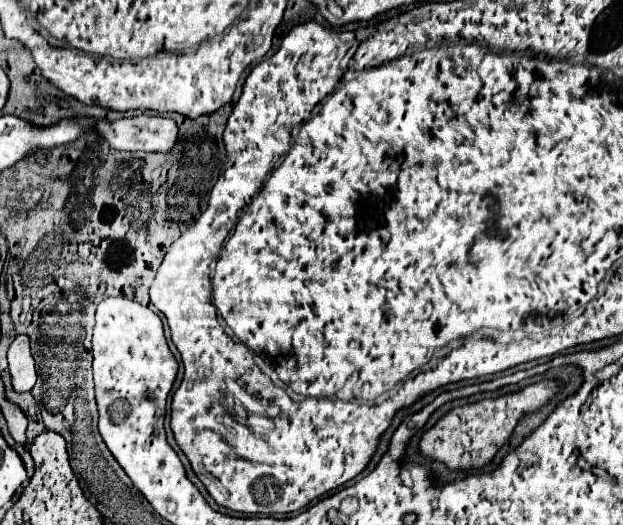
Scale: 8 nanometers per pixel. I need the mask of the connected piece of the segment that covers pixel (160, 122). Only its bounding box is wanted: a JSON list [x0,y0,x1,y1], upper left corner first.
[99,117,177,153]

